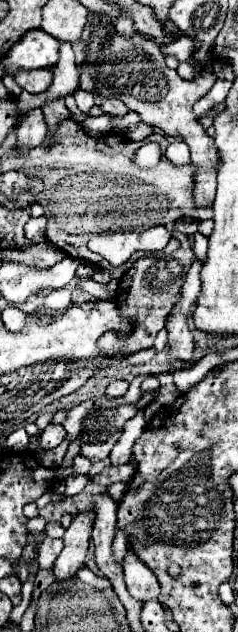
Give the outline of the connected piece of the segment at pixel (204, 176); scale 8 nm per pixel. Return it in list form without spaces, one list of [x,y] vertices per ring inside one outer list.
[[[116,31],[112,33],[104,49],[106,49],[104,63],[116,61],[116,69],[112,69],[112,73],[106,73],[106,77],[102,75],[94,77],[96,91],[102,97],[120,99],[130,111],[140,115],[142,123],[160,129],[168,137],[180,137],[190,147],[192,163],[196,165],[196,191],[194,191],[196,205],[210,205],[216,193],[218,149],[214,145],[214,139],[206,135],[204,127],[194,115],[192,105],[212,89],[216,81],[216,73],[212,71],[212,65],[204,63],[202,75],[198,75],[198,79],[184,81],[174,69],[166,67],[160,45],[152,37],[146,37],[142,33],[136,33],[134,37],[128,39]]]

